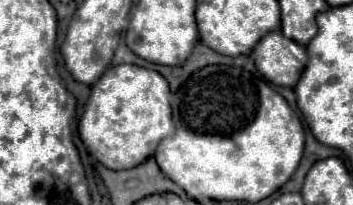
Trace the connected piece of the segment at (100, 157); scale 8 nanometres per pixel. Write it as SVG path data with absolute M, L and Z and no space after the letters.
M134 64L110 66L92 86L84 114L78 124L80 138L88 152L110 170L128 170L150 158L158 142L174 134L170 88L166 78Z

